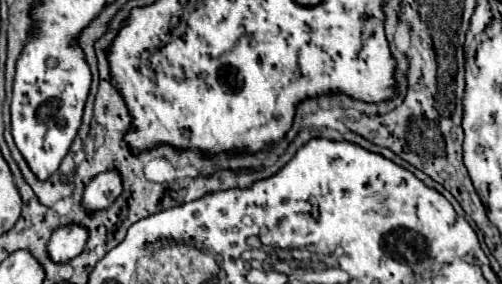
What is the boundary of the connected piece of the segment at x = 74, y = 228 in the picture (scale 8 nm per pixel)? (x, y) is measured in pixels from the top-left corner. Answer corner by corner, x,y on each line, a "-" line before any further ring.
67,223
67,225
61,225
51,235
47,249
55,263
63,263
77,257
83,251
87,239
89,239
89,231
83,225

